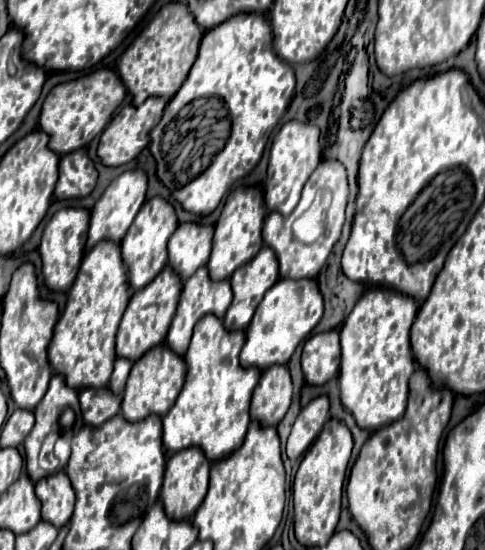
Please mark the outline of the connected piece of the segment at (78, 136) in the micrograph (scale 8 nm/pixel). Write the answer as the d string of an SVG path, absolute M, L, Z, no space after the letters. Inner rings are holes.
M98 68L82 78L56 84L48 92L40 112L40 128L46 134L50 134L48 146L56 154L68 154L76 148L84 148L96 134L104 130L104 126L110 122L114 110L124 100L124 96L124 82L110 68Z

